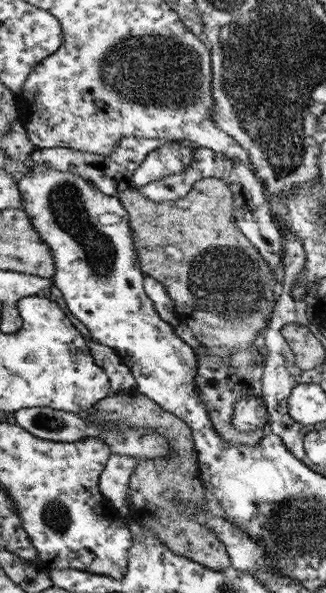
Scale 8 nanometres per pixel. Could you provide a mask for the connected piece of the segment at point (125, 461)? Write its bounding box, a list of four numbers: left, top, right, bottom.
[99,453,138,516]

